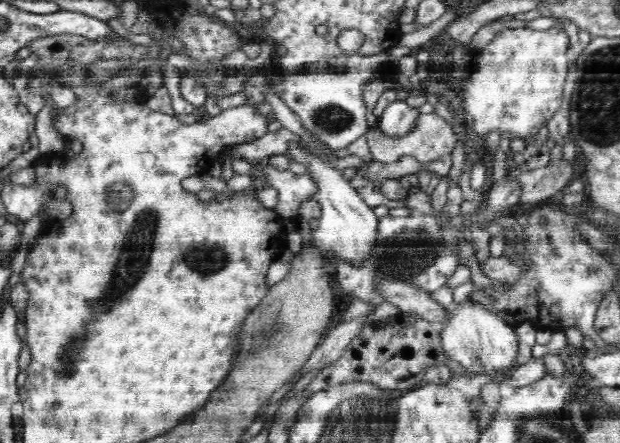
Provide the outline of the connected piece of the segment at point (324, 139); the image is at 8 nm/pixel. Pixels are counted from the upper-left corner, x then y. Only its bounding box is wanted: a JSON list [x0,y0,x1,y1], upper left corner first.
[270,28,390,150]

